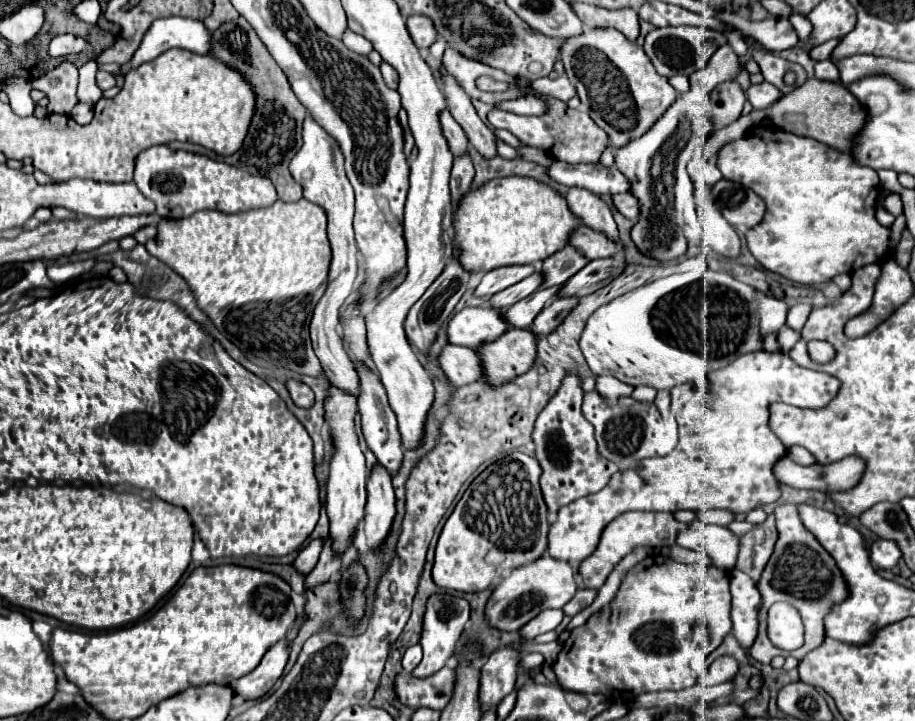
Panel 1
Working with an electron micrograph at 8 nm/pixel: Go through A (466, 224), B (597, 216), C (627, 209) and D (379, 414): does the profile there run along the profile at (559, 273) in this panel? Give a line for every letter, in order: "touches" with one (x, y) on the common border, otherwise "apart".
A: touches (554, 254)
B: apart
C: apart
D: apart

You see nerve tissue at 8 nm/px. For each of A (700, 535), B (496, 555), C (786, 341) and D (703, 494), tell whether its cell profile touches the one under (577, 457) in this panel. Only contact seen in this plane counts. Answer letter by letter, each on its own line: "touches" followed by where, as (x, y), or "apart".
A: apart
B: touches (539, 484)
C: apart
D: touches (589, 494)

